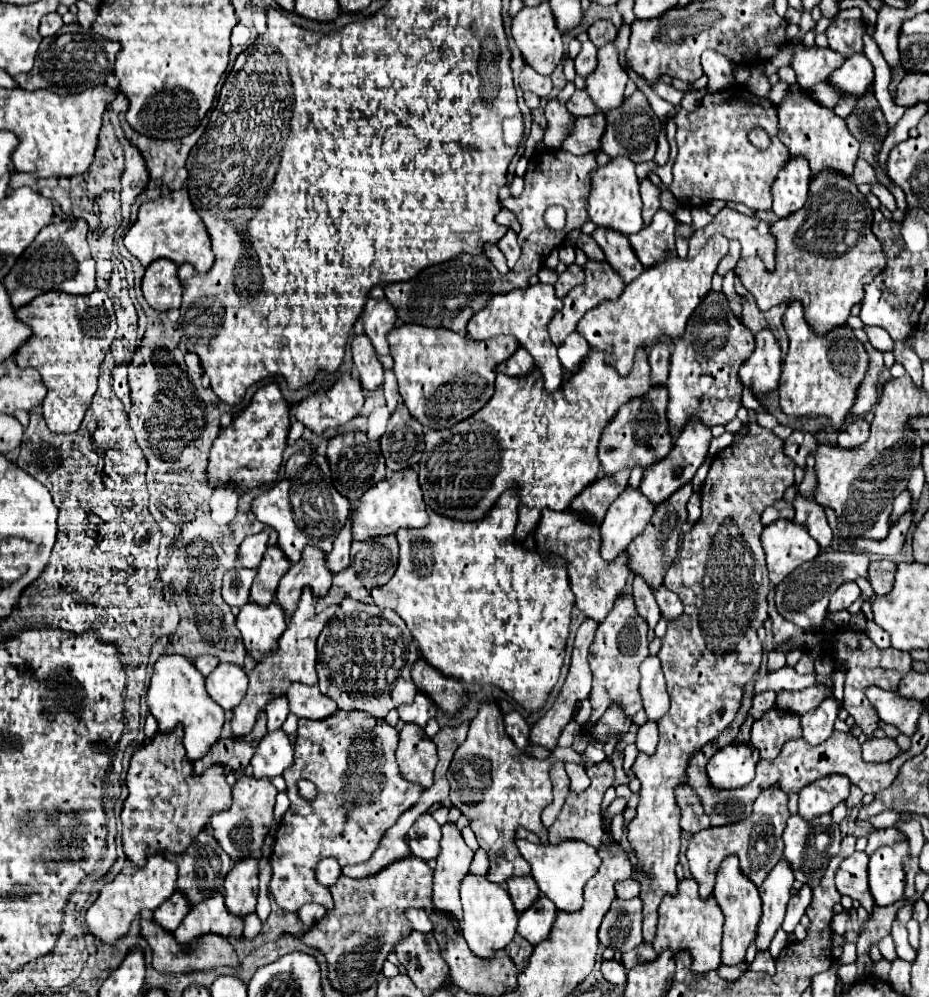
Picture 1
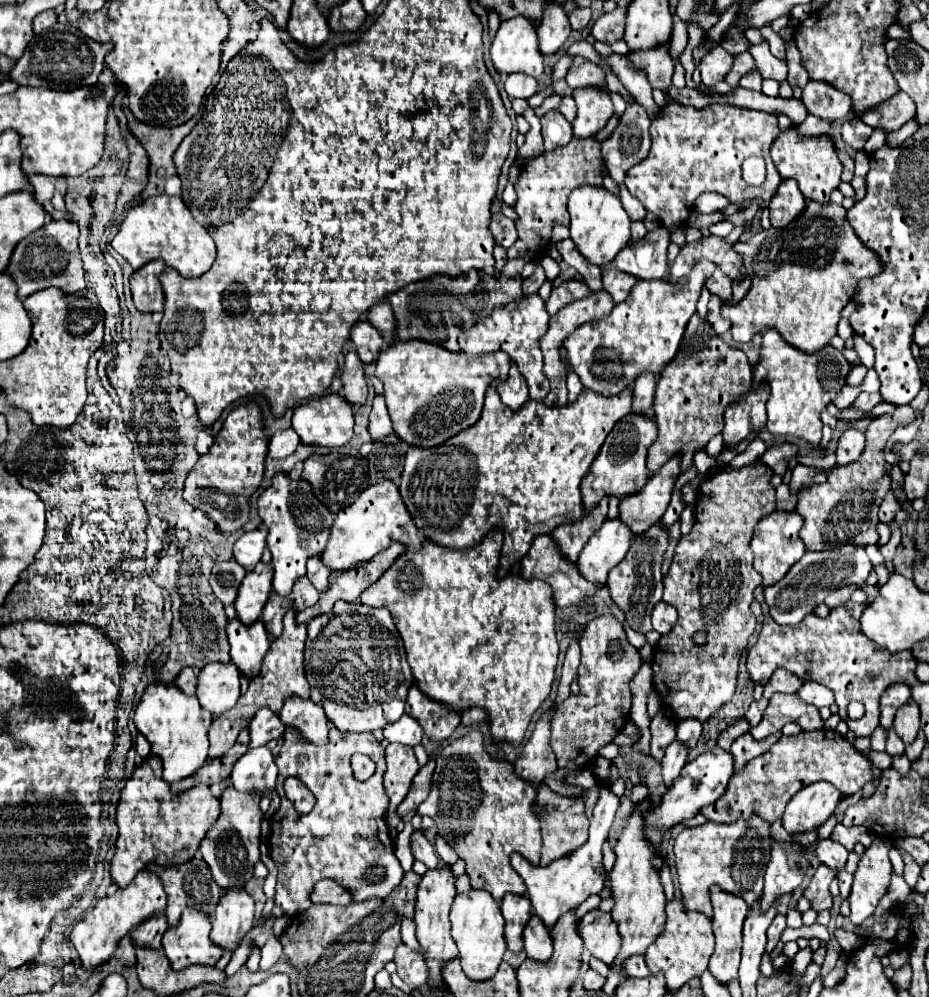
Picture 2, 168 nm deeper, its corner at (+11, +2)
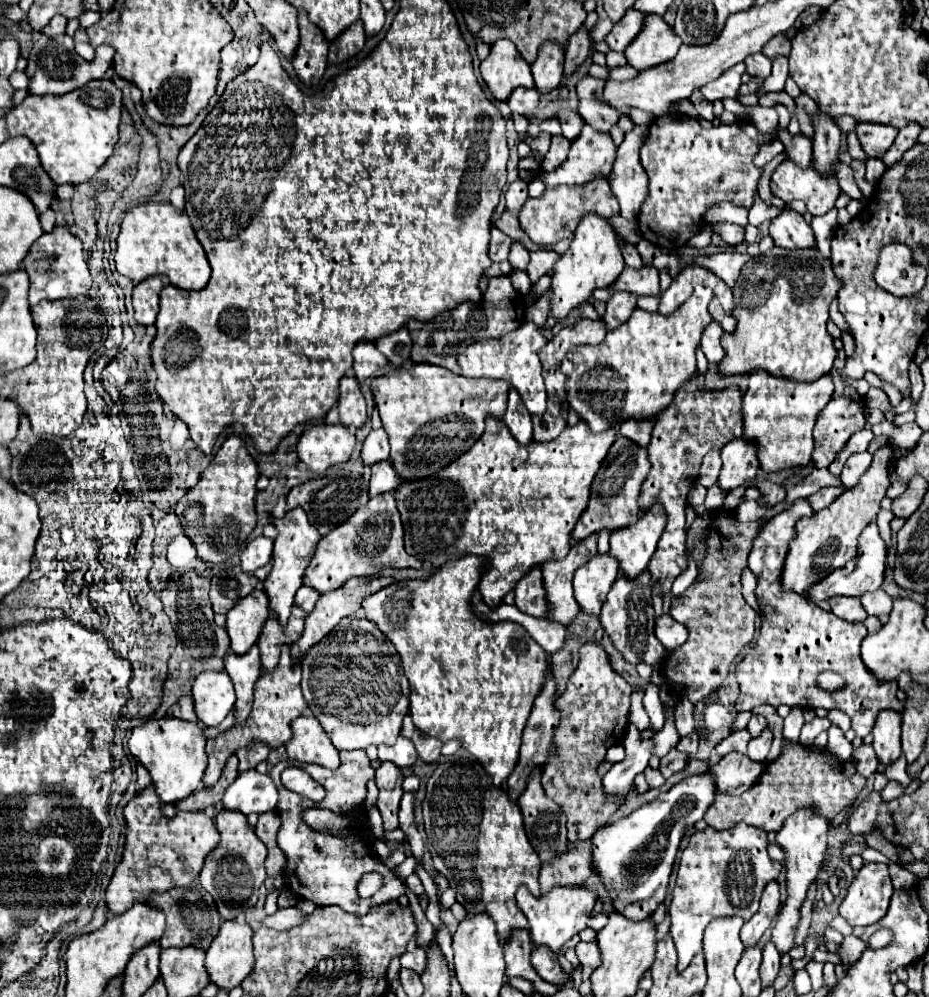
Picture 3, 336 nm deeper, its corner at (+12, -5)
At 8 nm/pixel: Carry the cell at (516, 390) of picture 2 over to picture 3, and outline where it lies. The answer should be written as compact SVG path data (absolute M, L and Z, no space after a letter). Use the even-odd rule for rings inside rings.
M509 390L509 402L507 402L507 412L503 416L503 422L511 430L513 438L521 444L527 444L533 440L533 430L531 430L531 414L527 408L523 408L523 402L515 390Z

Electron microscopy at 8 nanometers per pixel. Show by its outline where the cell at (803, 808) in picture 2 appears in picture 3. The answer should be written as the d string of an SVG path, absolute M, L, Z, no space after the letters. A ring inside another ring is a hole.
M797 810L793 816L787 818L783 828L777 832L775 842L779 844L779 848L785 854L787 898L779 908L779 918L771 932L771 942L777 946L777 950L781 954L787 954L795 944L795 930L797 930L797 924L801 918L801 906L807 898L809 886L815 882L815 878L823 866L823 858L825 858L825 850L827 850L827 832L829 832L829 822L821 816L817 816L813 810Z

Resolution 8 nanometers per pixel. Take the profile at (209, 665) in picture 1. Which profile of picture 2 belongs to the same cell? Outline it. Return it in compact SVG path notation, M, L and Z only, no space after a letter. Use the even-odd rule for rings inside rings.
M184 667L176 677L176 687L180 687L186 695L194 695L194 691L196 691L196 679L198 679L196 671L198 669L194 669L194 667Z

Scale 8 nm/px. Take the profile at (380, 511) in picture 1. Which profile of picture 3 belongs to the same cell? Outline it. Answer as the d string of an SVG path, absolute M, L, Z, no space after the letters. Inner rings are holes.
M391 492L371 498L347 522L343 522L325 538L321 538L303 574L303 586L309 586L319 594L325 594L329 590L337 590L349 578L377 576L385 568L421 568L421 562L413 556L407 556L403 548L403 526Z

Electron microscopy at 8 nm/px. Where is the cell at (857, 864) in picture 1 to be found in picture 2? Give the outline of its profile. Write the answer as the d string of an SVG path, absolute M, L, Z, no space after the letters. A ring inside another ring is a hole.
M824 839L822 843L818 843L816 855L818 855L820 863L824 863L824 865L834 863L834 865L828 865L828 867L836 873L836 877L838 877L838 873L844 869L846 859L848 859L848 851L846 851L840 843L834 843L832 839Z

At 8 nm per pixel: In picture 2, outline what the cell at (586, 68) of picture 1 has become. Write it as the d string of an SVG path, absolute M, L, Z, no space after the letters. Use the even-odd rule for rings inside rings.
M574 55L574 63L572 63L572 67L568 69L568 75L566 75L566 83L572 89L578 89L578 87L604 85L606 79L604 79L604 71L602 71L600 65L588 61L582 55Z

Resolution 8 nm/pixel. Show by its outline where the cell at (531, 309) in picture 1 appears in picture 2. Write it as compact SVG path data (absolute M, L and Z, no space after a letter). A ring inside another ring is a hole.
M538 293L532 295L522 295L520 299L514 299L508 305L500 305L494 307L494 311L480 319L480 323L474 323L470 329L464 329L460 333L460 349L468 355L480 355L480 353L488 353L488 351L506 351L510 355L510 359L518 365L520 373L526 377L528 381L528 389L530 389L530 397L534 401L542 401L548 393L548 379L544 377L542 371L542 351L538 345L538 339L546 333L548 329L548 313L544 307L544 299Z

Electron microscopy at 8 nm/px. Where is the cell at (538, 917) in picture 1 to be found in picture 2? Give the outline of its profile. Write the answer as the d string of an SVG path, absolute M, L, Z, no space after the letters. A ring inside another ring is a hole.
M532 915L528 927L524 927L524 951L530 959L546 961L552 955L552 939L544 923Z

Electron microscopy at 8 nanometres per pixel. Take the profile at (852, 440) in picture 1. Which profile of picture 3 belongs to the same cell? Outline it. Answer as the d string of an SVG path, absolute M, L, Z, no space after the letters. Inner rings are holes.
M861 452L861 454L851 454L849 460L843 466L841 472L841 480L845 488L855 488L855 484L859 484L859 478L863 476L863 472L869 470L873 456L869 452Z

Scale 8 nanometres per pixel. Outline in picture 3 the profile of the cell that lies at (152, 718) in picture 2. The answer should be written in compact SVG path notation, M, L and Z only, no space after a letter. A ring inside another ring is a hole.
M177 718L147 720L143 726L131 732L129 752L151 774L153 786L163 804L181 802L187 796L191 796L195 790L203 788L207 754L205 754L205 736L199 724L177 720Z

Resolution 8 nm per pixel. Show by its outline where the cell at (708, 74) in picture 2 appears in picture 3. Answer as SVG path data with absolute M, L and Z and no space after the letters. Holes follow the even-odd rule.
M735 64L731 70L727 70L723 76L719 76L717 80L713 82L707 82L707 86L701 88L701 94L709 100L709 102L715 102L715 100L723 100L727 96L735 98L737 96L737 90L741 86L741 76L745 72L745 64Z

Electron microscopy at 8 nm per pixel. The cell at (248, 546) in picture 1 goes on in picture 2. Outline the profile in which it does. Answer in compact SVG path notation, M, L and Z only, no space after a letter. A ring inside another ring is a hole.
M264 529L246 531L246 533L234 543L234 559L236 559L236 563L240 563L246 571L252 571L254 565L260 561L264 547L266 547L266 531L264 531Z

